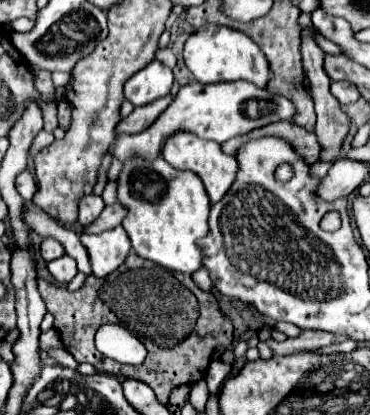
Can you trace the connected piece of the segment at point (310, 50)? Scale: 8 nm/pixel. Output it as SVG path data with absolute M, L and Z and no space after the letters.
M303 38L301 40L301 54L303 54L303 68L305 68L305 74L307 74L307 80L309 80L309 86L311 86L311 96L313 96L313 102L315 102L315 112L317 112L317 126L315 126L315 134L323 146L323 154L321 154L321 160L327 160L327 158L341 158L339 156L339 148L341 148L341 142L349 130L349 118L345 116L345 112L341 110L339 106L339 100L331 94L329 90L329 84L331 80L327 78L325 70L323 70L323 52L319 50L319 46L315 46L315 42L311 42L311 38Z

